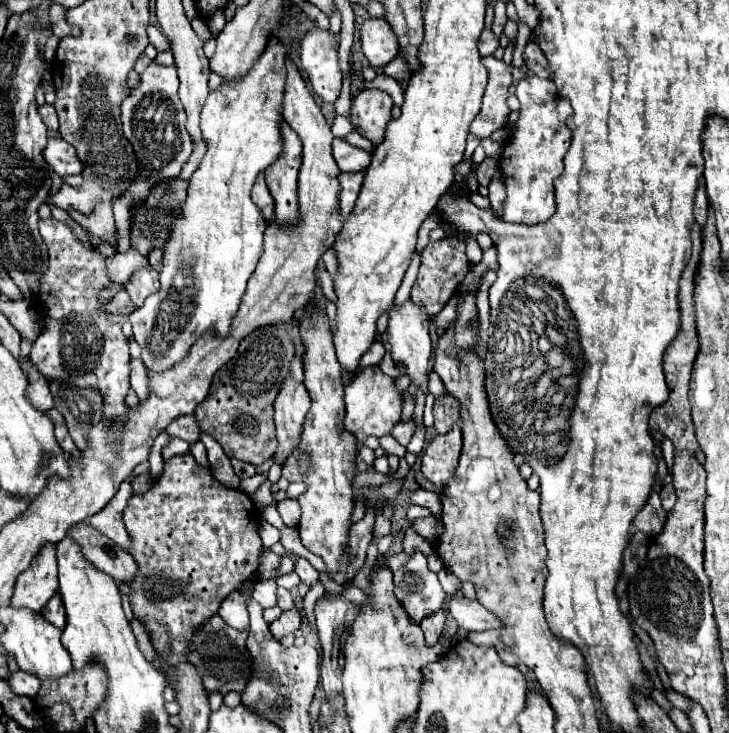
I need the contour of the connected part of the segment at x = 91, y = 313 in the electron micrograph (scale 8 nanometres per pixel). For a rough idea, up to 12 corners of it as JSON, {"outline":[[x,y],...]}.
{"outline":[[55,218],[45,330],[29,358],[45,378],[97,388],[125,414],[131,356],[99,312],[105,258]]}

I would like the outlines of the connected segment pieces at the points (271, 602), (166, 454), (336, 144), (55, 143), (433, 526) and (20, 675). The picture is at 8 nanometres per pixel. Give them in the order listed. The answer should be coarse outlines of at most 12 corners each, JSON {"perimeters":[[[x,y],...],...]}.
{"perimeters":[[[257,580],[251,596],[263,608],[277,604],[275,580]],[[171,438],[163,448],[163,460],[169,460],[175,454],[189,452],[189,444]],[[343,138],[333,140],[333,156],[341,172],[367,168],[371,152]],[[49,138],[43,156],[63,178],[81,174],[75,148],[63,138]],[[437,516],[421,518],[411,524],[423,538],[437,542],[443,522]],[[21,670],[9,678],[15,694],[35,698],[41,682]]]}

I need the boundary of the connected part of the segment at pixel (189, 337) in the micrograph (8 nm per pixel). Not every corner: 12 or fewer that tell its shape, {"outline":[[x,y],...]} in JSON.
{"outline":[[285,46],[201,110],[207,152],[129,316],[163,372],[229,330],[283,150]]}

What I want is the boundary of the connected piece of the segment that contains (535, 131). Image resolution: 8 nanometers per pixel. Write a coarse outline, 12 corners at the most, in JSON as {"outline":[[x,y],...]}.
{"outline":[[523,78],[501,154],[503,220],[555,214],[573,110],[551,80]]}

